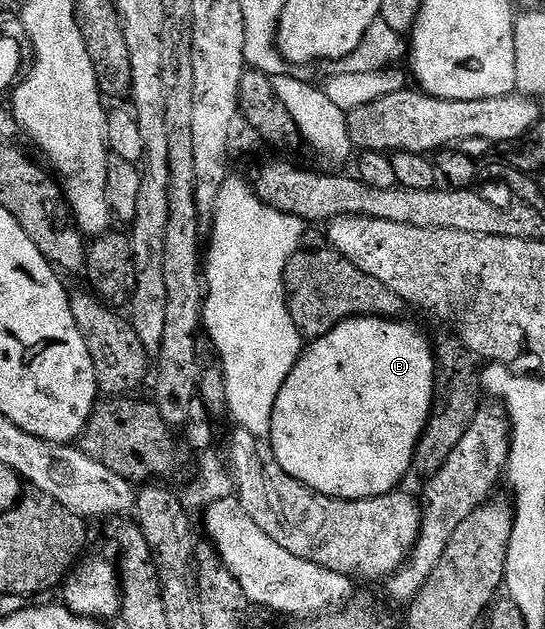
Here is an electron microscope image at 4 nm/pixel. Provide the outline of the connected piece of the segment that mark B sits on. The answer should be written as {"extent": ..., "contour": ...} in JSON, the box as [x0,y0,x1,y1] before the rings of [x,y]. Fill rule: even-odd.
{"extent":[268,317,437,501],"contour":[[[354,317],[352,321],[344,321],[333,327],[325,337],[310,340],[304,346],[301,357],[295,363],[291,375],[287,375],[287,383],[279,391],[279,399],[275,399],[275,411],[271,415],[271,432],[268,440],[275,451],[275,459],[287,475],[291,475],[301,485],[322,493],[328,497],[342,497],[345,501],[358,501],[368,497],[382,497],[394,492],[397,485],[409,469],[414,468],[417,455],[417,445],[429,421],[429,413],[433,410],[433,399],[437,388],[437,358],[434,346],[413,325],[408,325],[405,319],[386,319],[383,317]]]}

